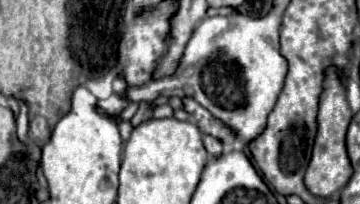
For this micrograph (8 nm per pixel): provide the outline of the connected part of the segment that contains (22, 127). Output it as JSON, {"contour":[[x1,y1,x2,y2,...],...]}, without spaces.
{"contour":[[20,102,20,114,18,114,16,126,18,126,20,142,26,142,26,134,28,134,28,108,24,106,24,102]]}

